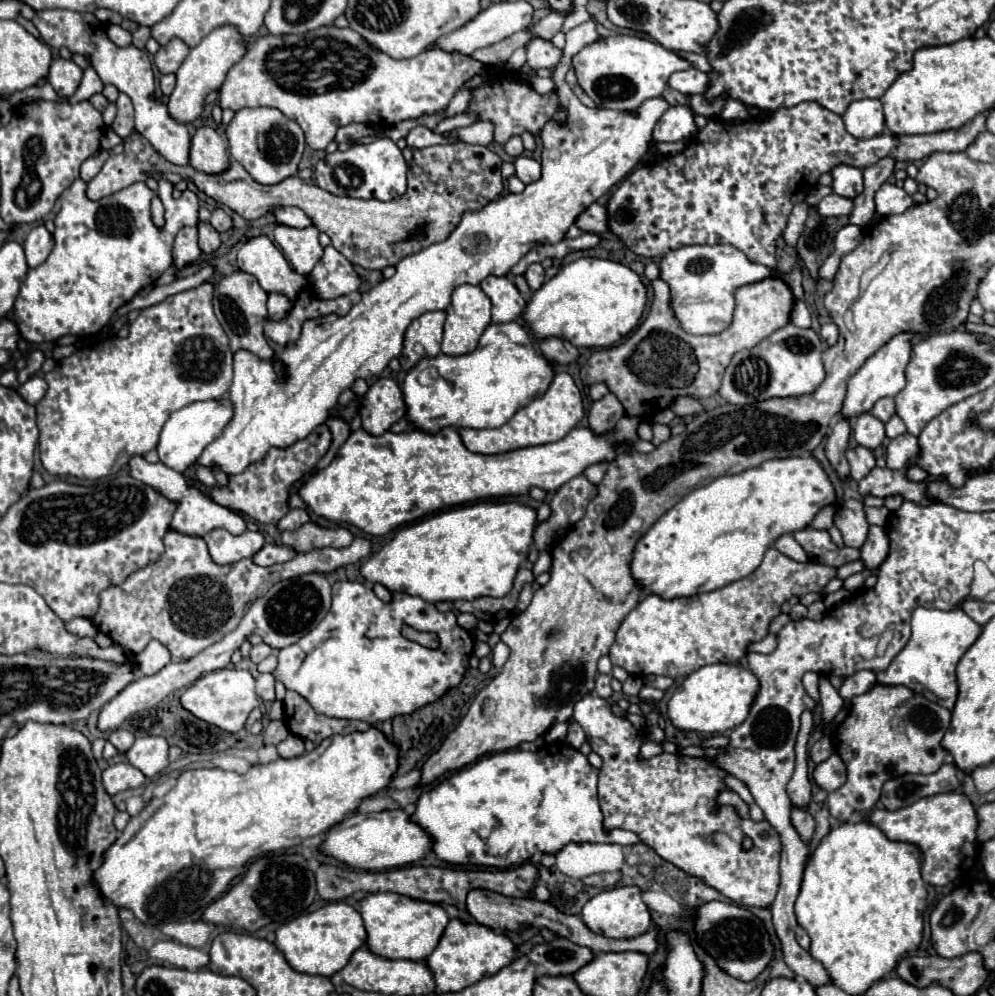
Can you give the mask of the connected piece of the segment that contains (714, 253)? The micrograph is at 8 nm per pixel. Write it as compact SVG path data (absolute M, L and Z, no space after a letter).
M732 244L714 246L682 246L668 252L660 262L660 278L668 282L672 294L672 308L690 334L720 334L732 324L736 308L736 288L760 282L770 276L770 270L762 264L750 262L744 252Z

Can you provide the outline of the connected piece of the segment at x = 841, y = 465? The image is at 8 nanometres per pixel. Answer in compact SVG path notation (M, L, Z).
M840 418L840 422L832 428L828 440L826 440L826 456L840 474L840 478L846 478L850 472L848 460L846 460L846 448L850 440L850 420Z

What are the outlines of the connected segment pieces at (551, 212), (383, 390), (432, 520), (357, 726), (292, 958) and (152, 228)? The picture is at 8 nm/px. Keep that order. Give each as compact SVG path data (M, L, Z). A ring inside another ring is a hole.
M592 20L566 32L564 56L552 76L558 88L558 106L566 112L566 122L548 120L540 130L540 180L526 184L520 194L500 196L482 210L464 212L460 224L444 242L400 260L396 274L364 292L346 316L324 314L306 320L300 338L282 352L276 352L274 358L260 360L248 350L236 350L234 380L230 386L234 418L222 436L204 448L196 464L206 466L210 472L220 468L228 476L236 476L244 472L248 464L262 460L270 448L288 448L296 440L304 440L304 436L326 422L338 396L350 388L354 380L378 376L392 358L400 356L404 332L412 320L430 310L446 310L458 286L476 286L488 274L506 276L534 246L560 242L580 212L640 164L650 148L652 128L670 104L664 98L652 98L644 100L644 104L632 112L584 106L564 82L564 76L572 56L596 38L598 32ZM274 362L284 364L282 376L276 372Z
M378 378L360 398L362 428L374 436L384 434L404 414L404 394L392 378Z
M474 502L458 508L450 508L428 518L418 520L412 526L400 528L392 542L380 552L372 554L362 564L362 576L372 584L382 584L392 592L406 592L420 596L426 602L440 600L476 600L480 596L500 598L512 590L514 576L520 564L528 558L532 548L532 532L536 528L536 510L520 502Z
M288 690L284 698L284 722L294 736L302 740L310 740L316 746L334 736L334 734L352 734L352 732L366 732L370 724L360 720L340 720L328 718L324 714L314 712L314 708L304 700L298 692Z
M332 902L316 912L304 913L282 924L276 930L276 946L286 956L288 964L304 974L332 976L348 964L352 952L366 944L366 926L360 912L346 902Z
M76 180L68 190L60 196L60 210L54 218L54 248L44 264L38 268L32 268L26 276L26 280L20 286L20 294L16 298L12 320L18 326L18 332L28 342L52 342L64 334L74 336L94 336L98 334L112 314L130 302L142 288L152 286L162 272L172 264L172 244L184 226L196 226L198 224L198 198L194 192L186 190L178 200L172 198L172 184L168 180L158 182L158 196L164 204L164 226L158 228L152 222L150 212L150 200L154 198L154 192L144 184L136 182L108 198L102 200L88 200L86 198L86 184L84 180Z

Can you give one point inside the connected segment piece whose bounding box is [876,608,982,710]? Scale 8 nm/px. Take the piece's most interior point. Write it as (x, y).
(939, 639)

